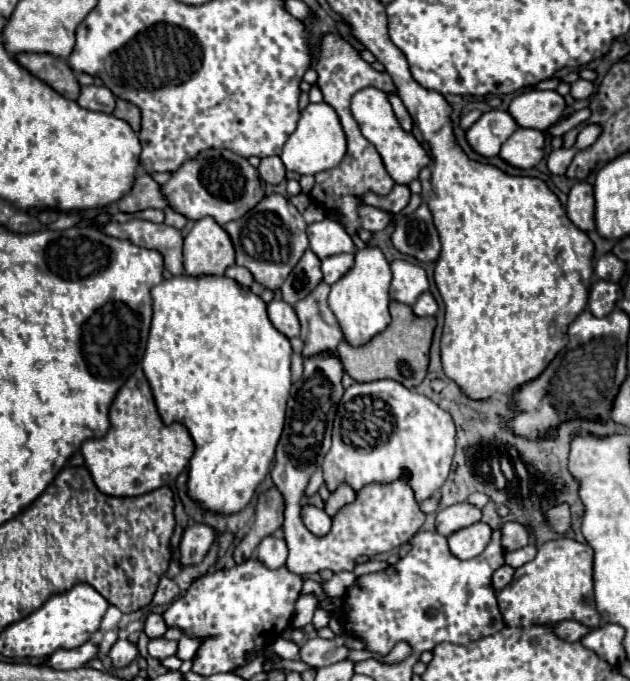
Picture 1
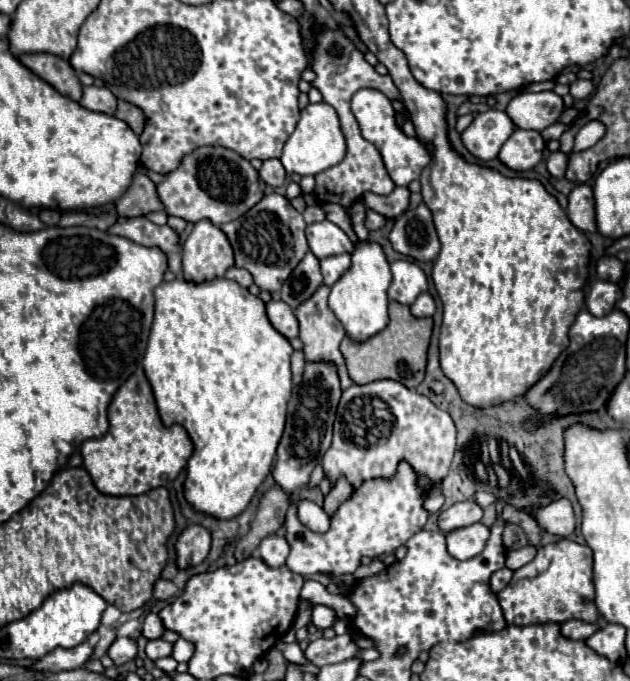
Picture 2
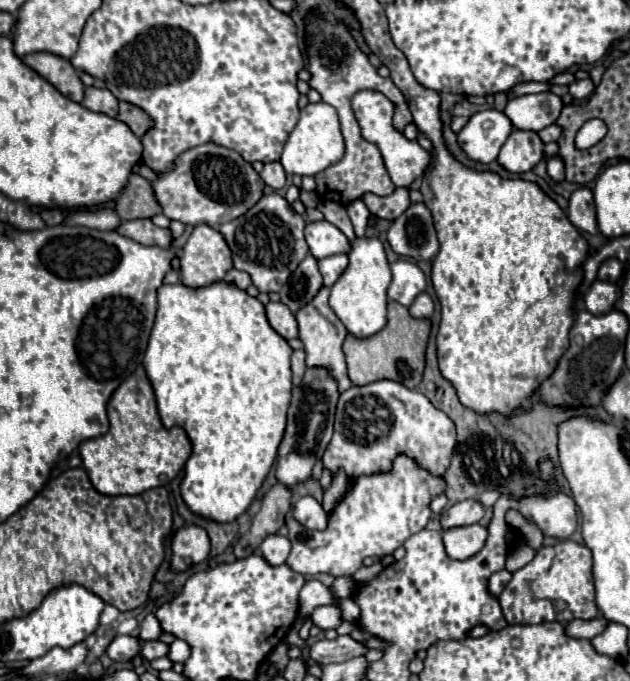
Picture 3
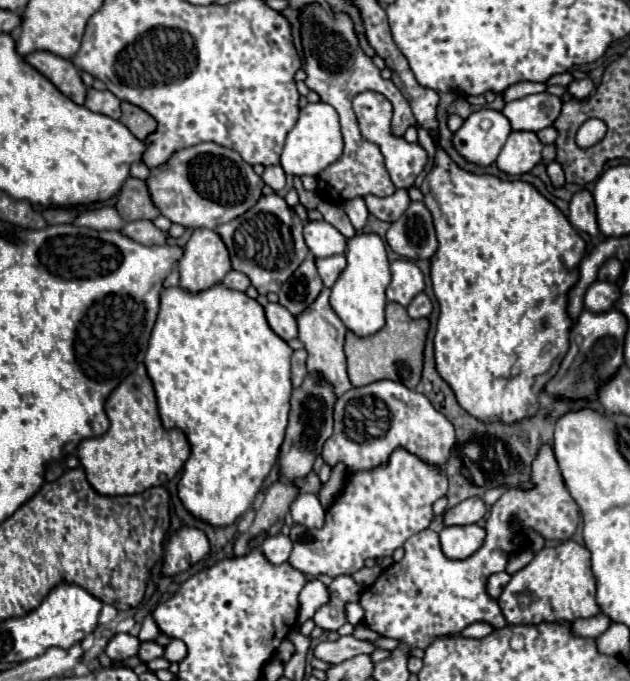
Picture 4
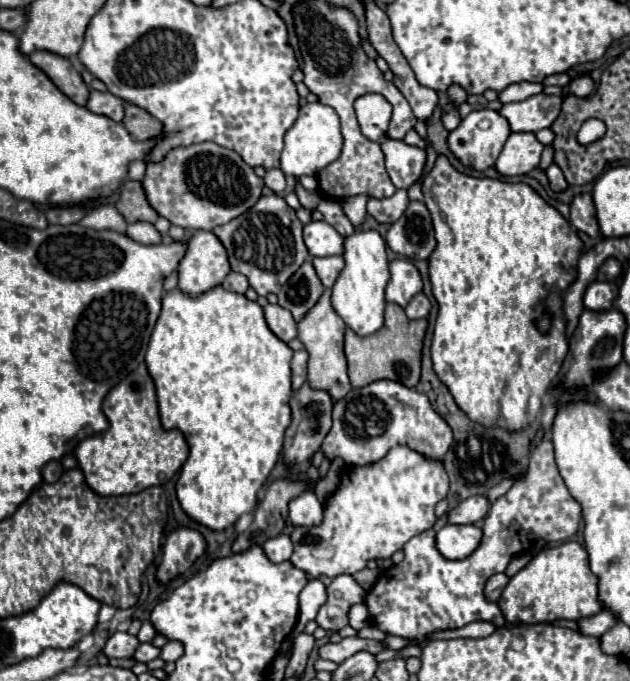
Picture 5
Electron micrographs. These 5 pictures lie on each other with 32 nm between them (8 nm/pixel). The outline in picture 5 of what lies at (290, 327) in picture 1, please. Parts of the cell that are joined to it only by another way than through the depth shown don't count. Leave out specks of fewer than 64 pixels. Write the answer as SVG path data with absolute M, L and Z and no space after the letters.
M268 304L264 308L264 318L268 328L282 340L282 342L290 342L292 338L296 338L296 322L292 320L292 314L284 308L280 308L278 304Z

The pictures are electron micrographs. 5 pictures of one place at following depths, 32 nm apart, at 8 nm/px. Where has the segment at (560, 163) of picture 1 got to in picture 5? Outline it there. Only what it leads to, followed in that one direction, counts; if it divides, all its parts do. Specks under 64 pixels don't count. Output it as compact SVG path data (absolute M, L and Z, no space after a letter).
M552 164L548 170L546 170L546 176L548 176L548 182L550 182L550 188L554 192L564 192L568 188L568 182L564 178L564 174L560 172L560 168L556 168L556 164Z

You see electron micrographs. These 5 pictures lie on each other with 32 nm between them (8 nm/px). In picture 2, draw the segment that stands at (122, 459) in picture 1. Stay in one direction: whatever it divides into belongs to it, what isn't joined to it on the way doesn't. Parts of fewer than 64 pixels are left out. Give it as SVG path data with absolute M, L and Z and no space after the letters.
M138 368L114 394L108 406L110 430L102 438L90 438L80 446L84 468L94 486L108 496L138 496L152 488L166 486L186 466L194 446L188 432L174 424L166 428L158 416L150 382Z

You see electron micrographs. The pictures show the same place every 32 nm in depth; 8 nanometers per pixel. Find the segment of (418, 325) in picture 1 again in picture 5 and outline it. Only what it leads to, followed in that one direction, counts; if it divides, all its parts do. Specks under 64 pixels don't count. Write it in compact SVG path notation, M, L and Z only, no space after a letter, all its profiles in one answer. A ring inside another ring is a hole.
M386 304L386 322L384 326L370 336L358 336L350 328L346 328L346 340L344 340L344 352L348 358L348 374L354 388L368 386L370 382L388 378L398 380L404 386L412 388L420 380L420 352L422 352L422 340L426 334L426 318L422 320L408 320L404 316L404 308L398 304ZM396 314L398 314L398 332L396 332Z

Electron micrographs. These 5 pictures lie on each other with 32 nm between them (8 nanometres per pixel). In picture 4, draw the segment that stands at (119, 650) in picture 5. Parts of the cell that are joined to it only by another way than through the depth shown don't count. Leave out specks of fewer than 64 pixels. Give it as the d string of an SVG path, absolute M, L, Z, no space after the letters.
M114 634L112 640L108 642L106 646L106 654L112 658L112 660L126 660L130 656L134 656L140 648L140 640L136 636L130 636L130 634Z

